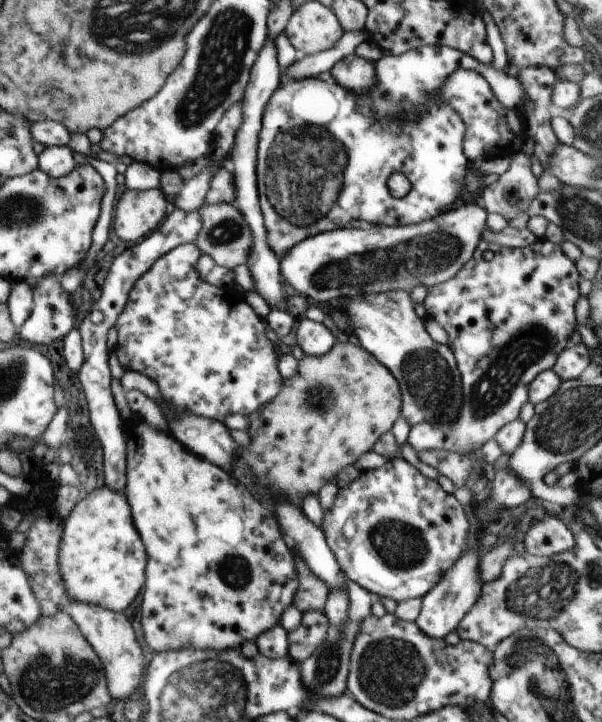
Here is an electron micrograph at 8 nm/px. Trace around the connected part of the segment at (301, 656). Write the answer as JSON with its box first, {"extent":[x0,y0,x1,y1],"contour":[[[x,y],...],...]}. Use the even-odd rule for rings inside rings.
{"extent":[287,610,328,663],"contour":[[[310,610],[302,614],[299,626],[287,631],[288,652],[292,660],[301,663],[314,654],[314,650],[326,640],[328,618],[322,610]]]}

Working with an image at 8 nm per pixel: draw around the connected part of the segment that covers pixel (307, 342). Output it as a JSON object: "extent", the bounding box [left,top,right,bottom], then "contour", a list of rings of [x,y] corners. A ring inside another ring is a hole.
{"extent":[296,318,340,356],"contour":[[[308,318],[299,322],[296,332],[297,344],[308,356],[324,356],[340,338],[327,321],[316,322]]]}

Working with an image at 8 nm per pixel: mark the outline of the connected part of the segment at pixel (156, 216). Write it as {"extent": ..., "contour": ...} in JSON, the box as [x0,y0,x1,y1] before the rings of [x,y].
{"extent":[113,189,166,243],"contour":[[[162,189],[129,190],[120,196],[114,212],[113,229],[125,243],[138,242],[160,227],[166,212]]]}

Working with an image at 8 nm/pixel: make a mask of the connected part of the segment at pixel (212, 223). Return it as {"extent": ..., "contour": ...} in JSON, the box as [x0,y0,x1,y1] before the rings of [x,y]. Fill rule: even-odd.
{"extent":[194,202,252,270],"contour":[[[206,202],[199,208],[199,212],[202,226],[194,244],[200,248],[202,255],[210,256],[216,264],[230,270],[240,264],[246,264],[246,260],[250,256],[250,246],[252,246],[252,232],[250,232],[242,213],[232,204],[209,205]]]}

